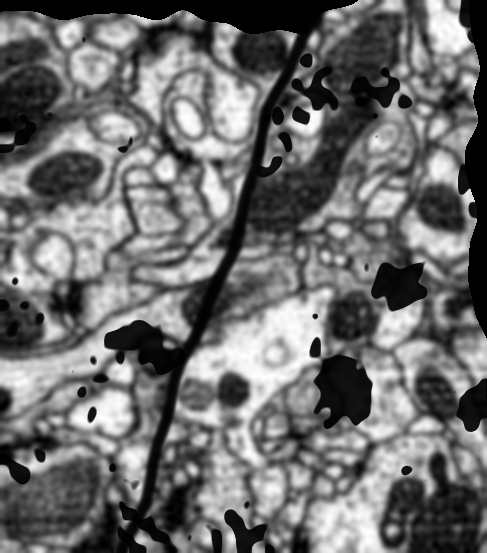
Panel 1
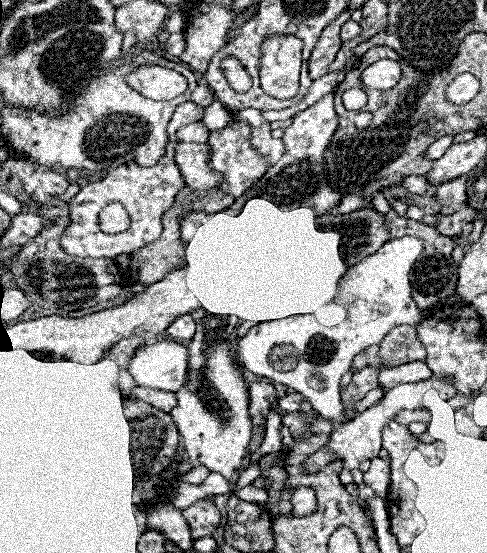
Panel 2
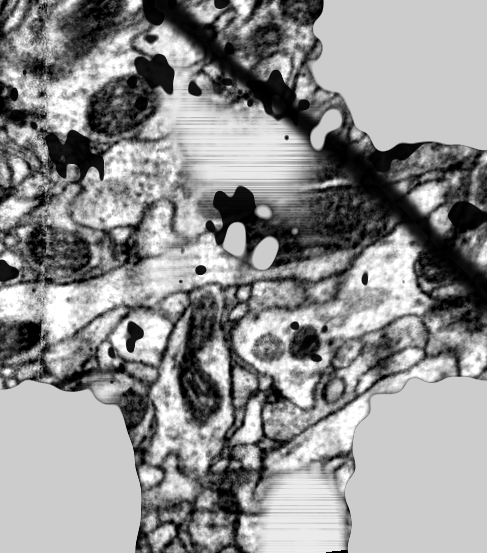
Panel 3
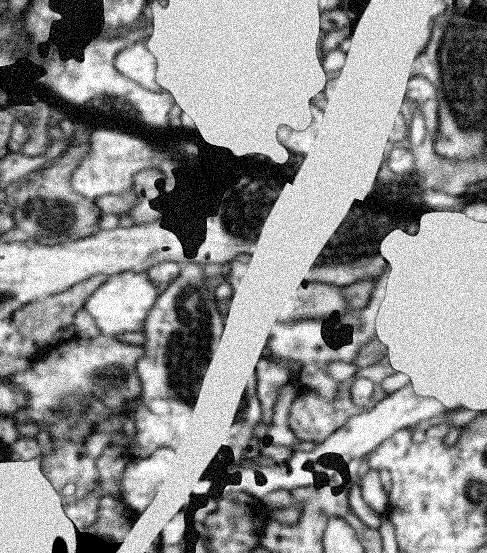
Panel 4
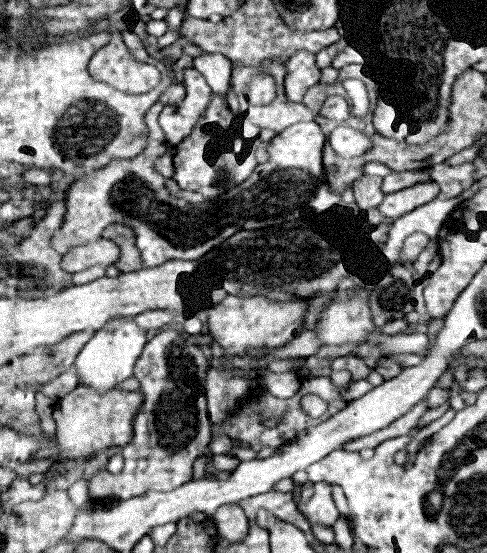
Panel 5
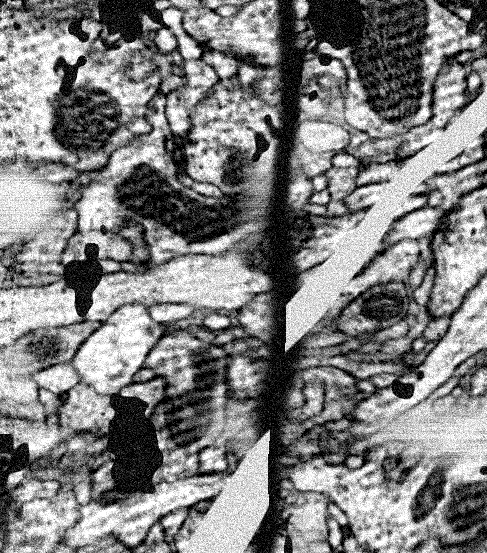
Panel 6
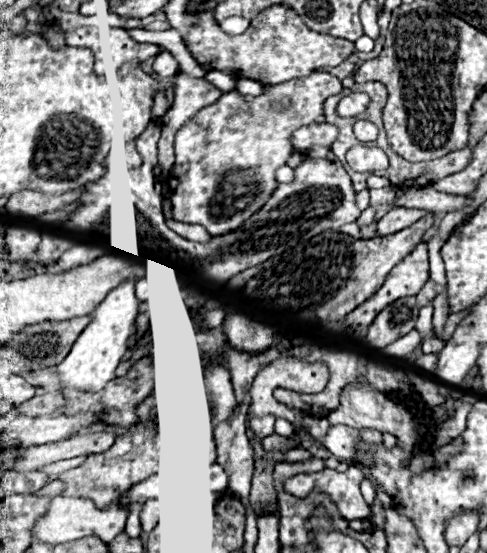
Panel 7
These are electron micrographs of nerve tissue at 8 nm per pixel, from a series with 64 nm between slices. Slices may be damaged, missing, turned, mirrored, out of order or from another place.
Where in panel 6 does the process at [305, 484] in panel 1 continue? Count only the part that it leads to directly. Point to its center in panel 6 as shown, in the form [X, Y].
[385, 515]

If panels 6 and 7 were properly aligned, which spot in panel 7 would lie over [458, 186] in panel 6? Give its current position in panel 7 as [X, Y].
[470, 197]

